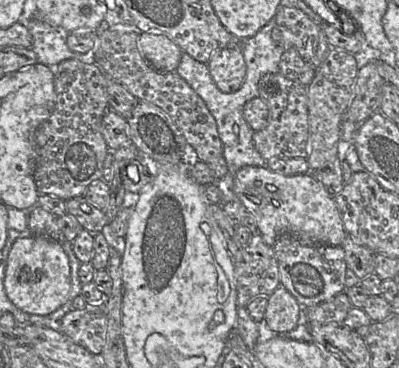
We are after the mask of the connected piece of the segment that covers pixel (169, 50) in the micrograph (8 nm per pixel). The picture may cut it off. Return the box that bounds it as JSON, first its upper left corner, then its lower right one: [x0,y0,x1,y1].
[139,33,182,72]

